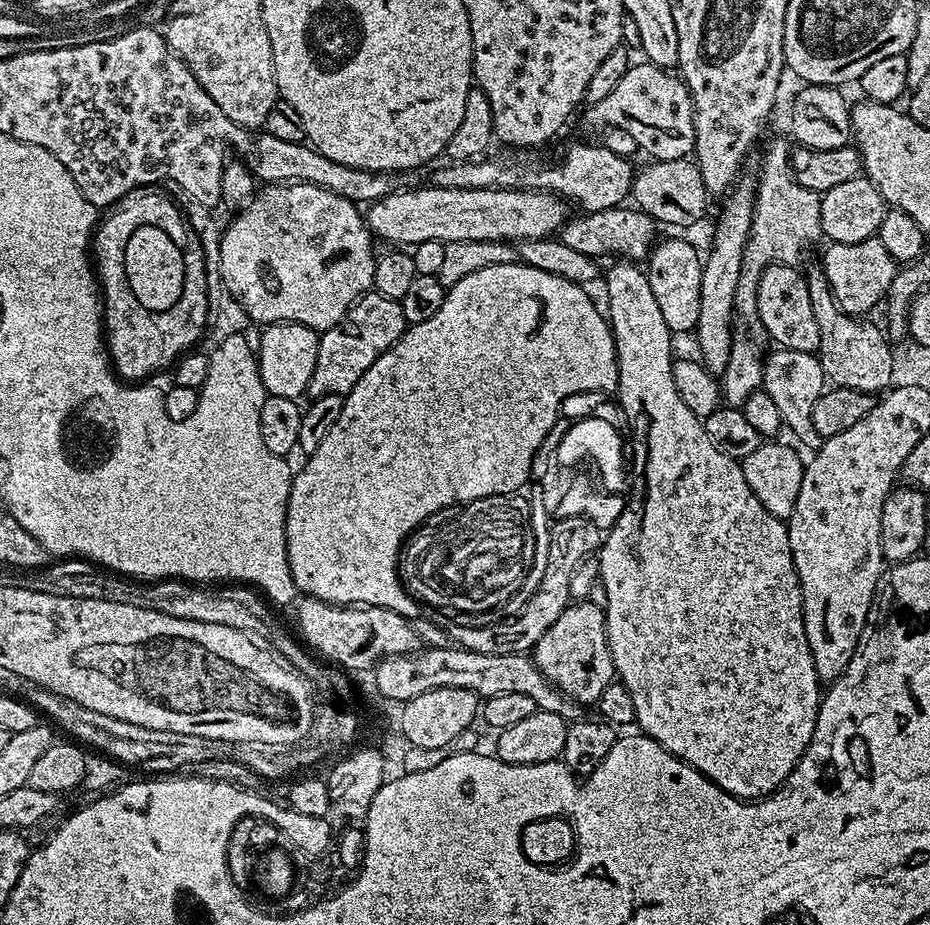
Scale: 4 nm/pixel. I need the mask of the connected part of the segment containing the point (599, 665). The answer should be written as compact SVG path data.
M589 602L569 603L558 622L538 638L530 655L544 677L581 706L595 705L602 690L614 683L616 667L604 633L604 609Z

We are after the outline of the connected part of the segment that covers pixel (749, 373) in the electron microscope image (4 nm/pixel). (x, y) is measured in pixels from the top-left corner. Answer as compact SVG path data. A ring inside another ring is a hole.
M782 138L774 139L764 154L764 162L760 178L756 180L756 196L754 218L751 220L751 230L742 256L742 270L739 271L738 287L734 290L734 310L732 311L732 334L730 359L726 370L720 374L721 397L723 403L730 408L743 409L746 398L759 391L763 385L764 362L768 354L771 340L766 326L763 325L761 315L758 314L757 288L761 274L772 264L795 265L806 244L814 243L823 237L821 230L821 195L799 186L793 177L792 167L789 165L791 145Z

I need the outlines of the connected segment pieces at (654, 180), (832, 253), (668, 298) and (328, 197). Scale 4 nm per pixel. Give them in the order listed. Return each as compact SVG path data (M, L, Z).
M692 158L652 160L632 177L631 203L660 226L698 223L708 208L708 199L710 193L702 182L700 167Z
M878 238L853 244L829 243L827 247L822 275L834 294L837 306L850 316L863 317L879 300L881 303L887 297L890 282L898 271L896 261Z
M664 240L653 247L648 254L646 271L650 290L654 290L654 302L662 310L662 319L671 332L691 332L698 322L700 291L702 290L702 270L704 261L699 252L688 240Z
M269 184L261 187L237 216L228 228L226 224L220 238L220 273L227 295L232 295L260 326L301 324L319 334L338 323L372 288L378 252L372 249L374 237L365 213L353 201L317 184Z

